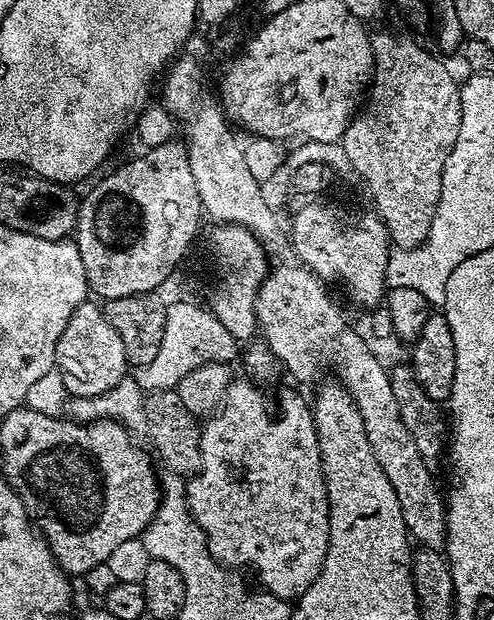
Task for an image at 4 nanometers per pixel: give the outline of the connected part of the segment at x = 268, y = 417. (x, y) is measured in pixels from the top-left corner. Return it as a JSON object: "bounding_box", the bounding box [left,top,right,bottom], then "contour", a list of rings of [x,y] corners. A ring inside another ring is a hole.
{"bounding_box":[183,380,329,603],"contour":[[[252,380],[249,381],[231,382],[229,390],[225,393],[225,402],[222,403],[221,410],[206,425],[204,422],[203,428],[200,430],[201,469],[188,478],[189,486],[183,490],[183,496],[189,506],[190,517],[205,532],[205,543],[209,547],[209,554],[218,563],[225,567],[250,565],[257,572],[258,579],[265,584],[262,585],[264,592],[273,593],[275,596],[293,603],[303,595],[303,591],[307,591],[307,587],[311,587],[311,583],[315,583],[315,579],[323,567],[323,559],[327,559],[327,547],[329,546],[329,500],[327,499],[325,476],[321,470],[317,428],[313,422],[313,411],[308,400],[304,401],[297,393],[285,393],[281,397],[281,410],[278,411],[277,417],[273,417],[264,395],[252,385],[252,383],[254,384]]]}

